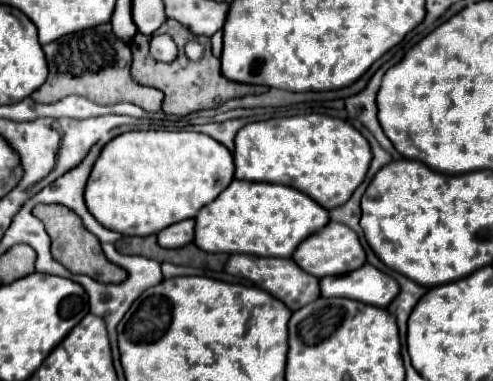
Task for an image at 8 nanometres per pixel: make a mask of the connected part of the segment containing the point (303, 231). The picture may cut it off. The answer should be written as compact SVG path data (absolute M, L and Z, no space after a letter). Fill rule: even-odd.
M234 179L218 199L202 207L196 215L194 243L208 253L288 258L304 239L320 231L328 221L328 211L294 187Z

